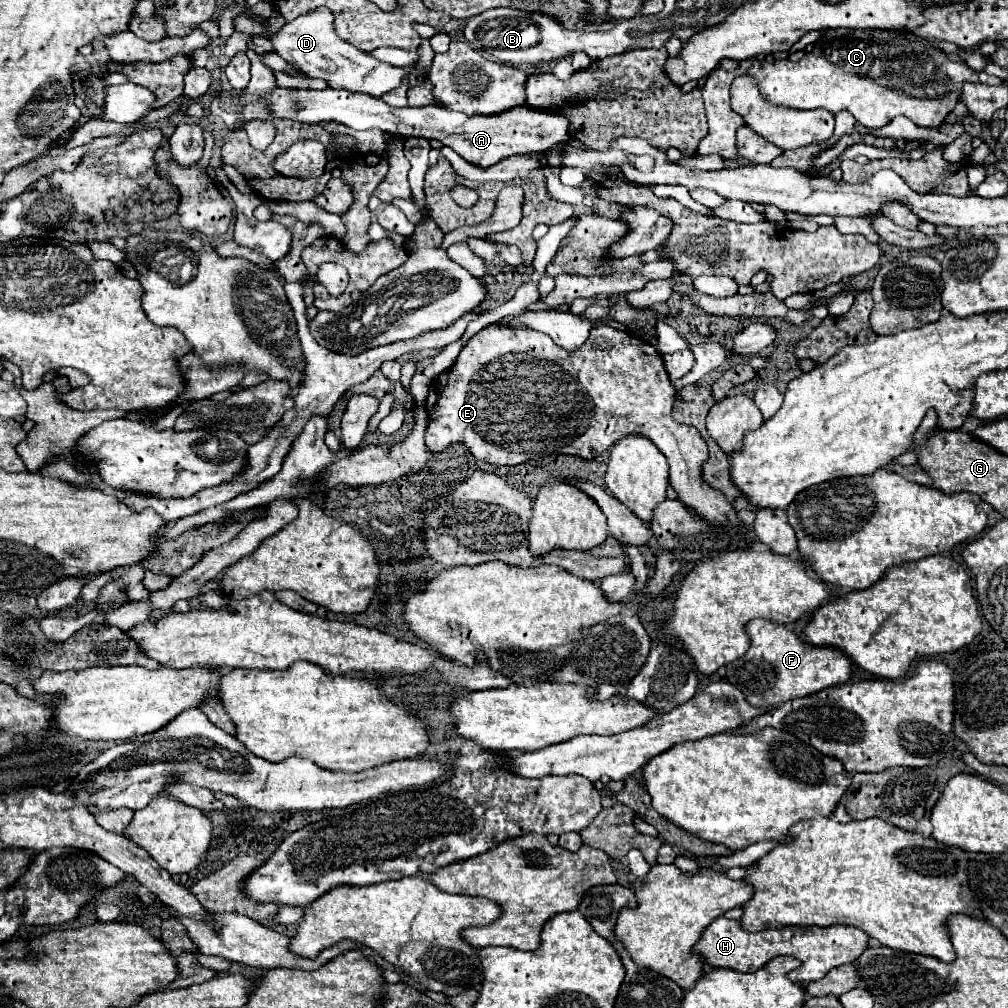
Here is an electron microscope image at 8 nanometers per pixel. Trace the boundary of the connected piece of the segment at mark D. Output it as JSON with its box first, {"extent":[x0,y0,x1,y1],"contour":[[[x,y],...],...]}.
{"extent":[270,6,424,98],"contour":[[[322,6],[316,10],[310,10],[306,14],[300,14],[294,22],[284,24],[284,28],[270,38],[276,52],[290,64],[296,64],[300,72],[304,72],[310,78],[326,80],[330,88],[344,88],[350,92],[362,92],[380,98],[388,90],[394,90],[402,84],[404,78],[408,78],[408,86],[414,88],[424,80],[420,70],[404,72],[402,68],[390,66],[386,62],[376,60],[374,56],[358,50],[356,46],[348,44],[334,32],[334,14]]]}

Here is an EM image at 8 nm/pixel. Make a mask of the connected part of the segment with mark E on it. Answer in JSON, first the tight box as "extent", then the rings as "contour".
{"extent":[426,324,738,526],"contour":[[[490,324],[480,330],[460,352],[456,364],[430,380],[430,392],[426,398],[428,410],[428,448],[432,452],[444,452],[452,444],[464,444],[476,460],[494,466],[518,466],[534,460],[536,456],[570,454],[586,460],[610,450],[616,440],[638,434],[648,438],[668,458],[670,484],[678,492],[678,500],[692,506],[698,516],[720,526],[738,526],[734,506],[724,494],[714,490],[702,480],[702,466],[708,460],[708,448],[700,432],[692,426],[678,424],[672,418],[674,386],[664,368],[660,352],[648,342],[640,340],[634,332],[616,330],[608,324],[596,324],[590,330],[590,338],[578,350],[562,350],[532,328],[514,328],[506,324]]]}

